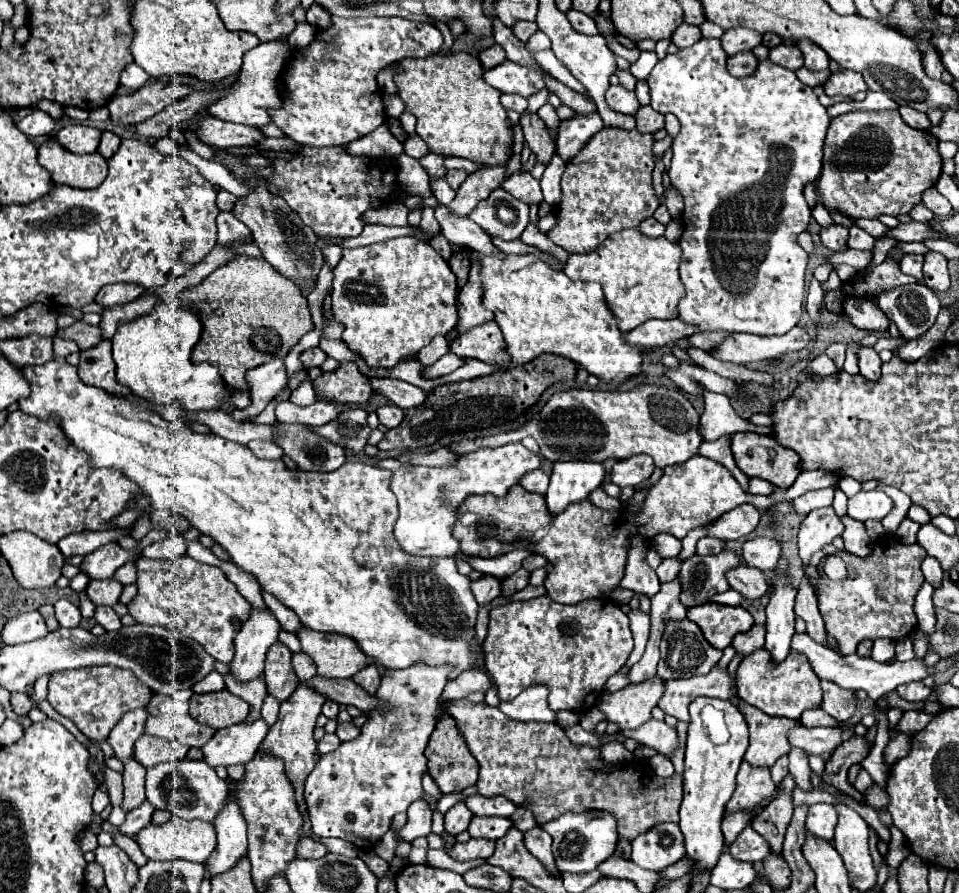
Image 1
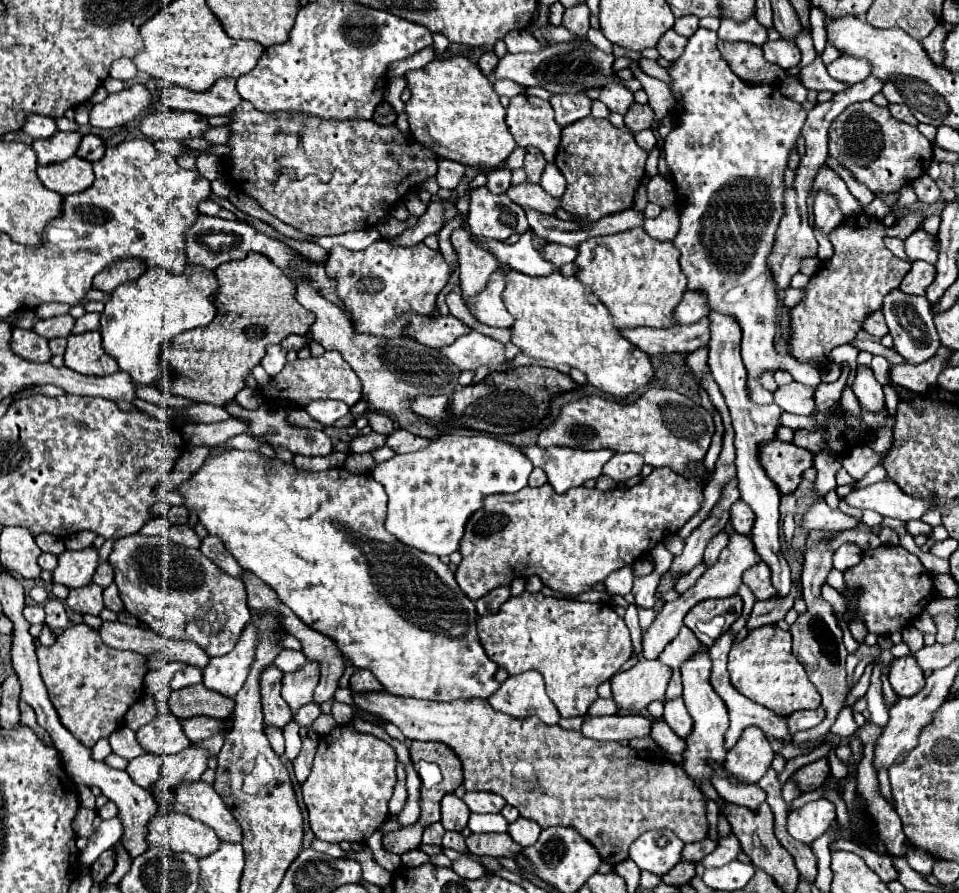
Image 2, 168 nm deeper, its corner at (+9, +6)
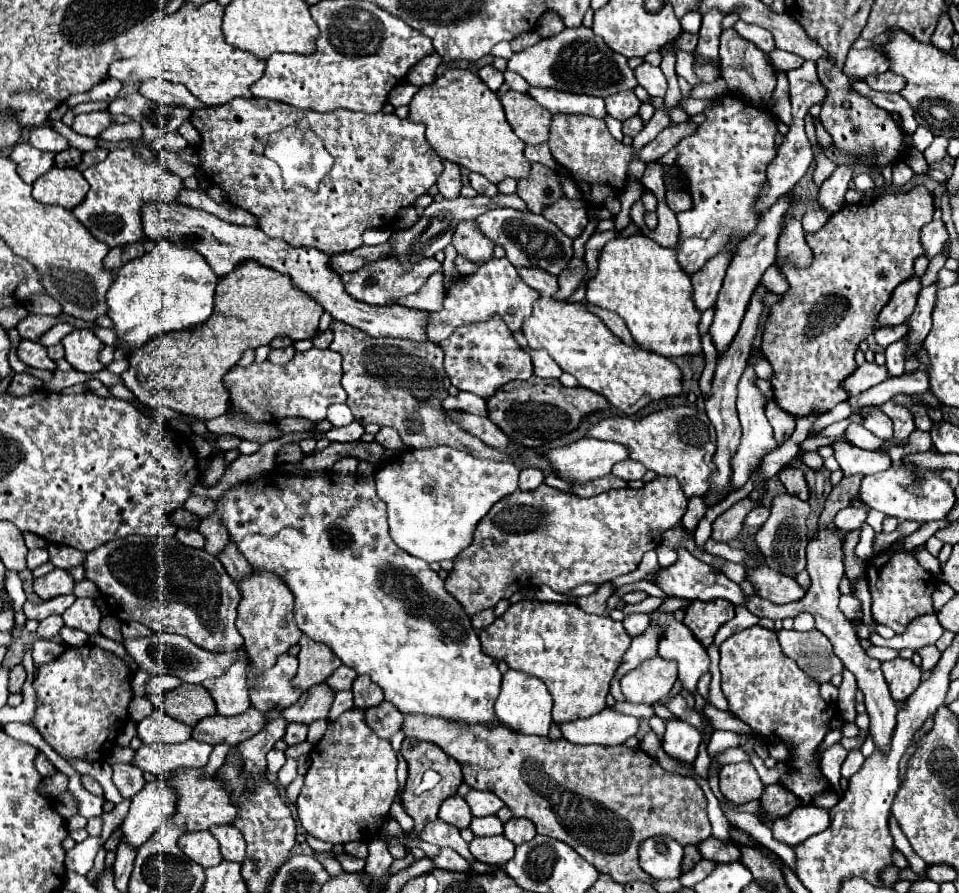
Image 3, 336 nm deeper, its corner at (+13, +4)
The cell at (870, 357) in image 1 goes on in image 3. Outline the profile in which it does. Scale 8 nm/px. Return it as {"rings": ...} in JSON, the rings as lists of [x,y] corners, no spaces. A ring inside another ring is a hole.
{"rings":[[[867,406],[867,408],[861,408],[865,412],[865,418],[863,418],[863,426],[867,430],[871,430],[875,436],[883,438],[883,440],[889,440],[889,442],[895,442],[893,438],[893,422],[889,420],[889,416],[885,416],[881,410],[877,412],[877,408],[873,406]]]}

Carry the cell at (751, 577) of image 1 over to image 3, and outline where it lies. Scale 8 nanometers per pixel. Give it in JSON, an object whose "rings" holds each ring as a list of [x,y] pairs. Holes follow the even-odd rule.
{"rings":[[[767,566],[755,568],[753,572],[749,572],[749,578],[755,584],[757,594],[775,604],[797,602],[805,596],[805,590],[801,586],[797,586],[793,578],[787,578]]]}

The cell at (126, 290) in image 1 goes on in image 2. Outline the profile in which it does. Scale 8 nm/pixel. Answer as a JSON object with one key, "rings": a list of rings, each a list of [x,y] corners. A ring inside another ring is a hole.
{"rings":[[[127,260],[127,262],[115,262],[101,270],[97,278],[93,278],[93,288],[103,292],[113,292],[117,286],[125,282],[135,282],[145,272],[145,266],[139,260]]]}

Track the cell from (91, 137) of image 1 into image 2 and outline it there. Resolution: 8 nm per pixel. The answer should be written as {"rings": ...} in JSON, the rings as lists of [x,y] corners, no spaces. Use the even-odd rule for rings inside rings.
{"rings":[[[57,132],[53,138],[35,140],[31,146],[37,152],[37,164],[53,164],[63,162],[77,154],[77,144],[81,144],[79,132]]]}

